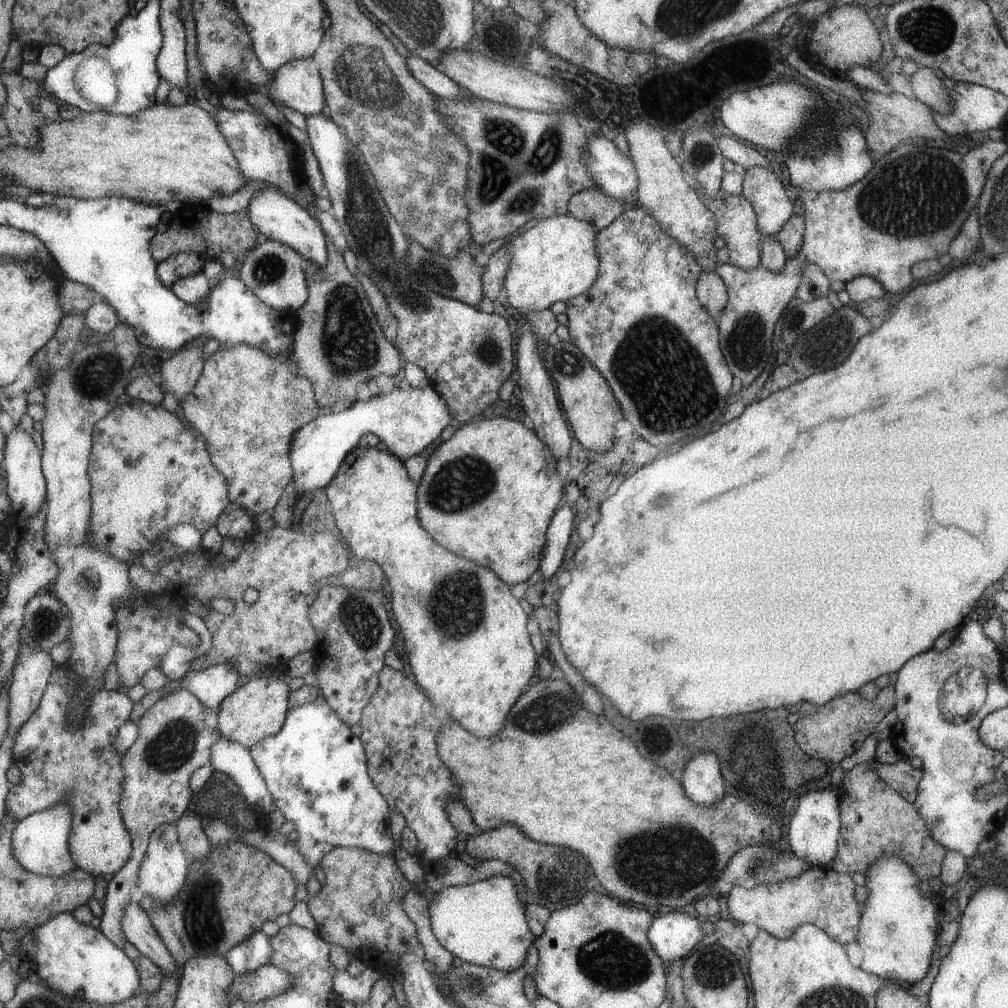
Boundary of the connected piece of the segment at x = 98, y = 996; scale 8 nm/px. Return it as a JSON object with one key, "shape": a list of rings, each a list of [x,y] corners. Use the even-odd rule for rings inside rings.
{"shape":[[[60,913],[54,919],[38,926],[33,931],[33,940],[36,944],[36,954],[31,957],[23,955],[32,963],[32,978],[46,982],[51,988],[65,993],[72,999],[100,1003],[101,1005],[117,1004],[131,999],[142,991],[142,978],[140,978],[135,960],[128,956],[124,948],[105,935],[99,923],[84,924],[73,913]]]}

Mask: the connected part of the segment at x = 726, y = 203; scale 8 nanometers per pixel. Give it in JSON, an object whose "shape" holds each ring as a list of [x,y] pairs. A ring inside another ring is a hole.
{"shape":[[[694,188],[698,196],[704,200],[708,210],[712,212],[716,220],[720,220],[718,232],[725,238],[729,252],[729,262],[743,269],[753,269],[760,265],[761,246],[763,234],[757,227],[757,214],[749,200],[744,195],[734,196],[720,188],[716,196],[708,196],[702,189]]]}

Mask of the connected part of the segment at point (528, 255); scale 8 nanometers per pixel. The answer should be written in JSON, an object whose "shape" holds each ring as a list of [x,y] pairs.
{"shape":[[[556,215],[538,221],[533,227],[527,226],[514,234],[505,244],[507,252],[511,252],[511,264],[503,282],[503,289],[507,292],[510,306],[520,310],[523,316],[527,312],[540,312],[548,309],[552,302],[566,301],[582,294],[591,287],[592,282],[599,276],[599,256],[596,248],[596,234],[592,231],[592,224],[578,220],[572,215]]]}

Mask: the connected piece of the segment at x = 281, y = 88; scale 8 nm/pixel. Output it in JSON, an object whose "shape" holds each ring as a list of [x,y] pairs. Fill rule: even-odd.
{"shape":[[[313,57],[291,60],[279,68],[269,84],[268,97],[306,115],[317,115],[324,106],[323,77]]]}

